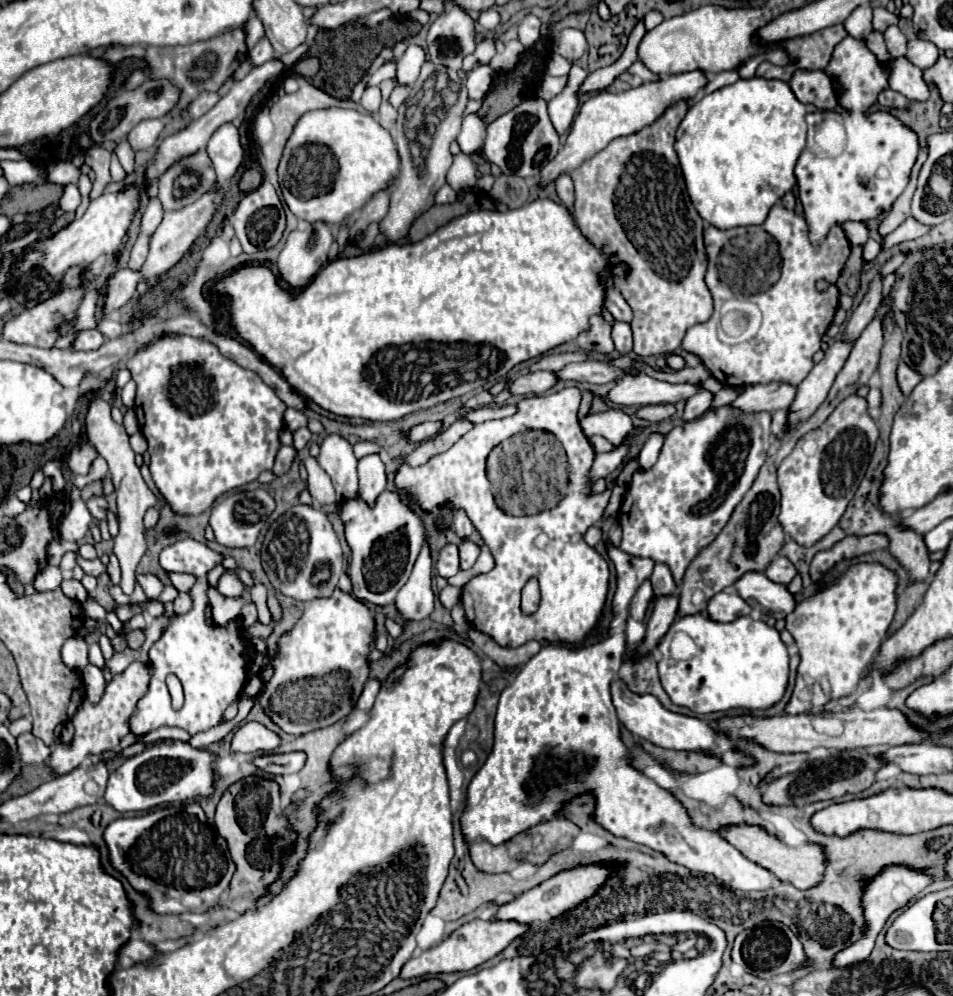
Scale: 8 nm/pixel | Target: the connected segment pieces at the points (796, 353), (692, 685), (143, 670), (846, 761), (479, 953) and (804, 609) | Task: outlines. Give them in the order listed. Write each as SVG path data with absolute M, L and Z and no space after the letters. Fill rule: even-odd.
M776 204L770 210L760 228L778 242L782 264L780 276L766 276L766 286L758 286L760 290L758 294L754 294L754 302L762 312L762 324L756 340L748 340L748 344L736 344L736 348L732 348L730 344L720 344L720 340L716 340L714 314L702 326L696 324L686 332L682 348L696 354L720 384L750 386L784 382L798 386L812 370L812 356L816 350L820 350L820 340L826 334L838 308L838 290L834 282L842 274L844 262L850 256L850 242L840 226L832 226L826 240L822 240L820 244L812 244L808 240L808 226L804 216L796 214L794 210L786 210L782 204ZM818 280L828 280L830 288L826 292L818 292Z
M696 614L696 616L684 616L678 618L664 640L658 646L662 660L658 662L658 672L660 672L660 682L670 700L676 706L686 706L696 714L710 714L710 712L728 712L732 708L750 708L750 710L768 710L774 704L780 702L788 688L788 650L786 644L782 642L780 634L776 628L768 626L762 620L752 620L750 616L736 618L734 622L720 624L710 620L706 614ZM676 632L688 634L700 648L700 654L692 660L674 660L670 656L670 642Z
M132 662L124 672L116 674L112 678L112 682L106 686L104 696L102 696L102 700L98 704L84 702L78 708L76 716L72 718L72 724L76 728L72 744L58 742L54 746L54 750L52 750L52 756L50 756L48 764L58 774L68 774L74 768L78 768L80 762L84 762L90 752L92 754L102 754L106 750L116 750L120 738L124 738L128 734L128 718L134 712L138 698L144 696L146 688L148 688L148 680L150 680L150 674L148 674L148 668L144 666L144 662Z
M844 750L824 760L810 760L802 768L768 782L762 798L766 804L774 804L774 806L790 806L790 804L804 806L818 800L840 798L844 794L858 794L874 784L876 772L884 766L880 760L882 756L866 750Z
M472 920L468 924L462 924L458 930L454 930L446 940L442 940L438 946L424 950L416 958L410 958L404 968L400 970L400 978L418 978L426 974L440 974L440 972L466 972L472 970L486 960L494 958L498 952L502 952L514 938L524 934L528 926L518 922L494 922L494 920Z
M856 564L842 574L842 578L828 588L820 590L816 596L800 602L796 610L786 618L786 630L794 636L796 646L800 648L800 666L798 678L794 686L794 694L786 706L788 714L802 714L812 706L824 706L830 700L838 700L842 696L850 696L860 680L860 676L868 670L872 652L886 638L888 626L896 612L896 576L888 568L880 564Z

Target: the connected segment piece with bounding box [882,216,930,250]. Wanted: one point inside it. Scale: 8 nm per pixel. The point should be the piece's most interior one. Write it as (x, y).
(911, 229)

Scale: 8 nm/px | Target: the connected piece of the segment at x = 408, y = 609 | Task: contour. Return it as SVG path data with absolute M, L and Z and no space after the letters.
M428 546L420 550L412 576L398 592L395 605L402 614L402 618L407 621L422 620L432 614L434 592L432 592L432 558L430 558Z

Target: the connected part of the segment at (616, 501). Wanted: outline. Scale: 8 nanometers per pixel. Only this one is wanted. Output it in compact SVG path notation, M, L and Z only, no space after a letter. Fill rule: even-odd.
M614 486L614 488L612 488L612 496L610 496L610 502L608 502L608 506L606 506L604 514L602 514L602 520L606 520L606 518L614 516L614 514L620 510L622 498L624 498L624 488L620 488L620 486Z

